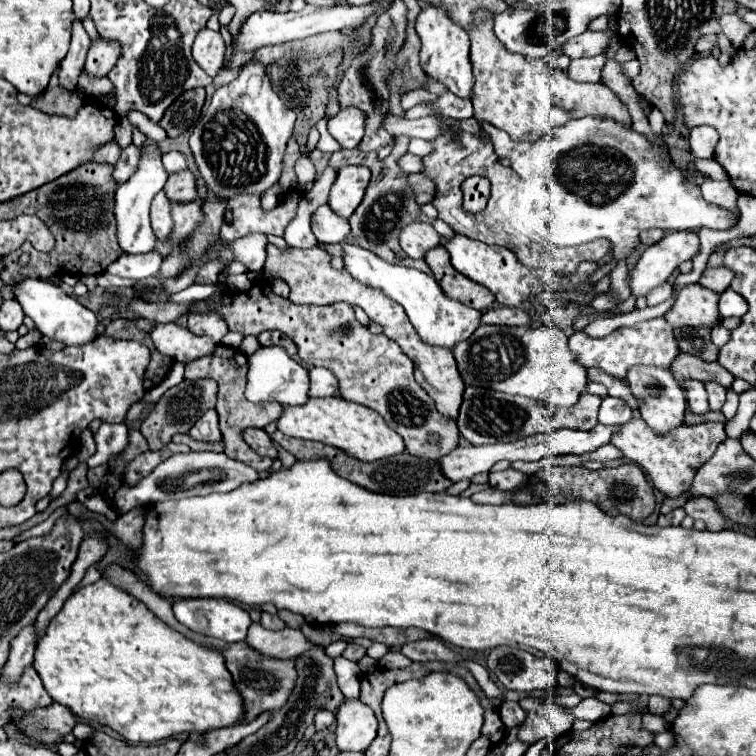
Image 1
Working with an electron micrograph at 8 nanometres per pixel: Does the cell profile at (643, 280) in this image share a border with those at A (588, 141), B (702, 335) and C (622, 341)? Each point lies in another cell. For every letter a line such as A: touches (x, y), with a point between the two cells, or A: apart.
A: touches (681, 230)
B: apart
C: apart

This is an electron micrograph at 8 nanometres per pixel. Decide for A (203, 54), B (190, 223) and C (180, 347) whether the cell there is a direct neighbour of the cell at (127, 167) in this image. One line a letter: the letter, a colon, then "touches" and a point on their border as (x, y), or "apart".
A: apart
B: apart
C: apart

